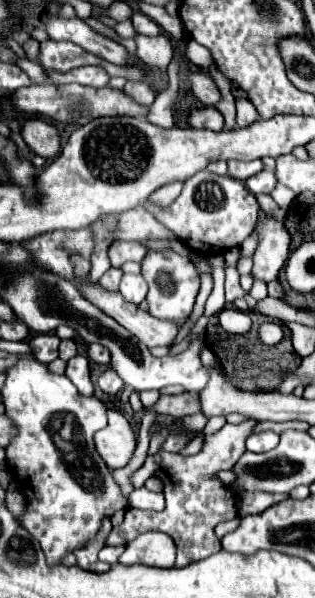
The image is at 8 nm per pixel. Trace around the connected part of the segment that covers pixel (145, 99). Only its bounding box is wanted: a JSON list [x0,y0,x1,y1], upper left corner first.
[123,82,155,108]

